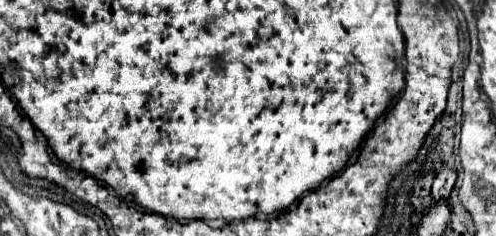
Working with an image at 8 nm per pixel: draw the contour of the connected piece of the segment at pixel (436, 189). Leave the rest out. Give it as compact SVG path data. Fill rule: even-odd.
M448 163L448 165L444 165L444 169L442 169L442 171L436 175L436 179L434 179L432 197L434 197L436 201L440 201L440 199L448 201L454 183L456 183L456 171L454 171L454 167Z

